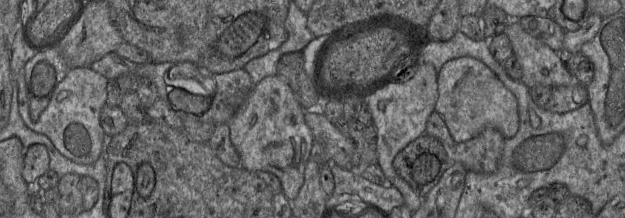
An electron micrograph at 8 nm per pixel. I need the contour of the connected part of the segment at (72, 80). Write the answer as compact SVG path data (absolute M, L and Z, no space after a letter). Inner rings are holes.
M90 67L70 68L37 121L30 116L24 69L17 75L16 82L19 114L28 128L46 135L63 156L76 163L91 164L99 158L108 139L100 125L100 112L107 99L106 77Z

